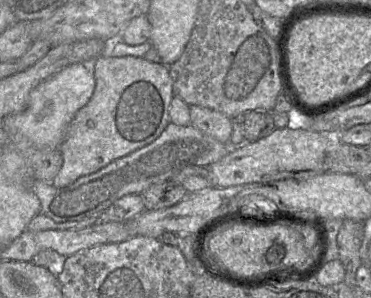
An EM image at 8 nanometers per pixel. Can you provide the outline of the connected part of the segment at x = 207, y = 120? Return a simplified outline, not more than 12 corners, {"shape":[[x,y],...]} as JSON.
{"shape":[[196,105],[194,127],[223,144],[232,133],[230,118]]}

